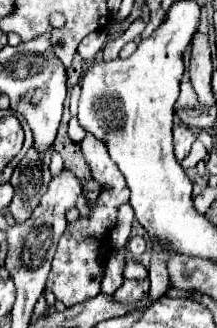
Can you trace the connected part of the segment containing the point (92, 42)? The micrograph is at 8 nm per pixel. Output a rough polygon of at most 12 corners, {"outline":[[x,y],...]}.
{"outline":[[97,30],[86,36],[78,47],[85,60],[95,59],[107,35]]}

